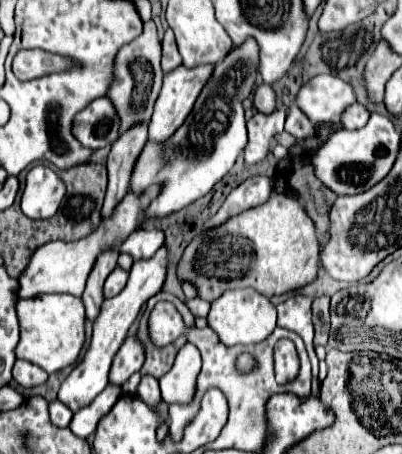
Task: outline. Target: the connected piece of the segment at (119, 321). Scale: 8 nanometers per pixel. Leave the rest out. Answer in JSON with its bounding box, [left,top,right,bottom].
[59,247,167,413]

